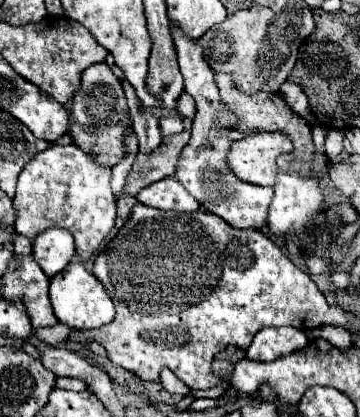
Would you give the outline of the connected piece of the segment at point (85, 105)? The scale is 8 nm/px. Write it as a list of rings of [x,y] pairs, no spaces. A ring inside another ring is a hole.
[[[104,62],[86,68],[82,74],[82,86],[70,102],[70,136],[74,138],[74,144],[84,150],[84,136],[90,138],[94,146],[92,156],[96,158],[96,162],[104,166],[114,166],[116,160],[120,160],[120,156],[124,154],[122,138],[124,132],[128,132],[128,128],[130,118],[120,80]]]

